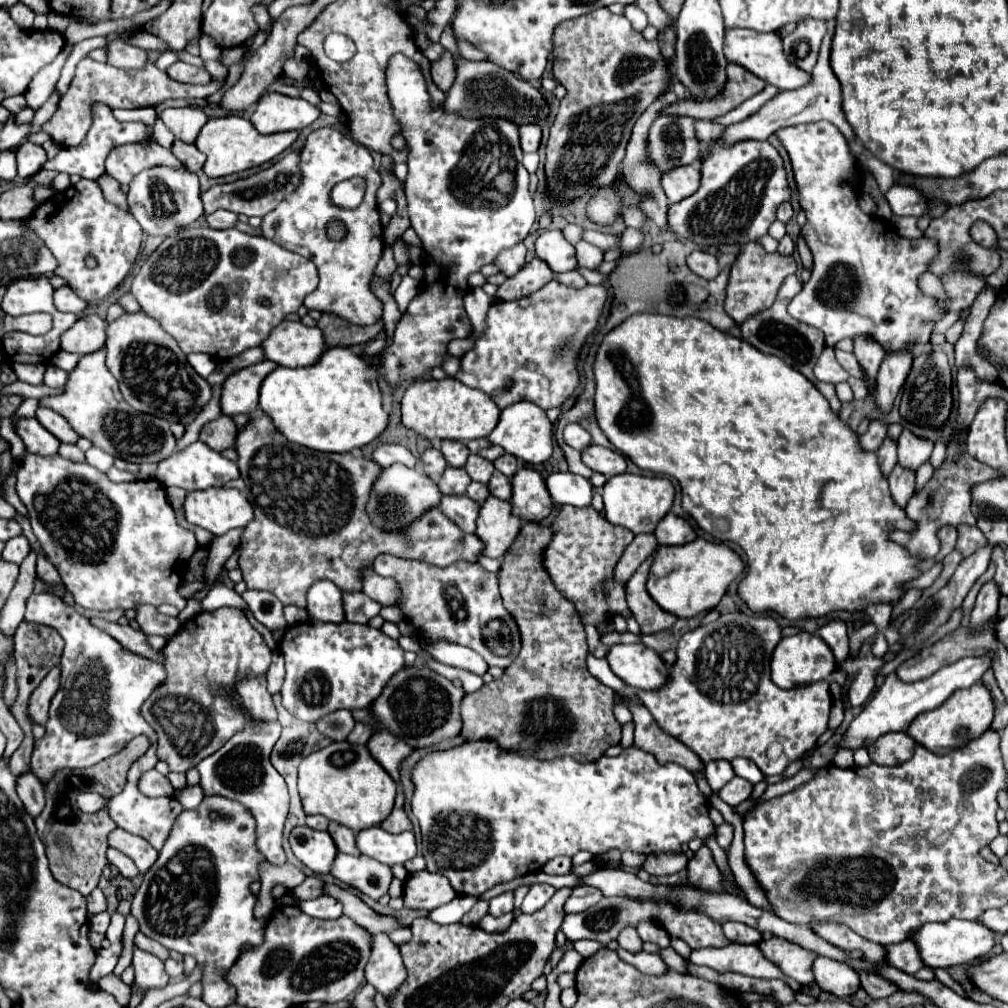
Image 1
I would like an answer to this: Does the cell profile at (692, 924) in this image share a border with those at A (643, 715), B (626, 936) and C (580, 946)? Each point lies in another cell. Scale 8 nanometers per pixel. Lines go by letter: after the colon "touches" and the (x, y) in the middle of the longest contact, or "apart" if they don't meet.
A: apart
B: touches (623, 929)
C: touches (590, 939)

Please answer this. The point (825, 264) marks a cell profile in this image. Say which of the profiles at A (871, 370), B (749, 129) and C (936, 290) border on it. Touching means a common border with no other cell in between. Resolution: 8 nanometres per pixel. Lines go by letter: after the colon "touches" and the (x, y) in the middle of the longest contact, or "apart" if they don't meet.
A: touches (871, 339)
B: touches (829, 123)
C: touches (920, 289)

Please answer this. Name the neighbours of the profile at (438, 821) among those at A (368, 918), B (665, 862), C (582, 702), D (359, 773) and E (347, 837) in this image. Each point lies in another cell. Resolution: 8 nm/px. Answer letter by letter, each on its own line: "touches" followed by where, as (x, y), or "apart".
A: apart
B: touches (665, 852)
C: touches (533, 757)
D: apart
E: apart

